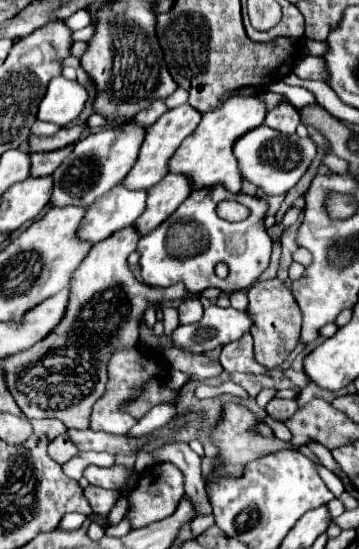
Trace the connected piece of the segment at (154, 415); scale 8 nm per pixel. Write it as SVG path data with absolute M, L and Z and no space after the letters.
M155 406L155 410L149 410L149 416L147 420L139 420L131 430L129 434L135 436L135 434L147 434L147 432L153 432L155 428L167 424L169 420L175 418L175 406Z

